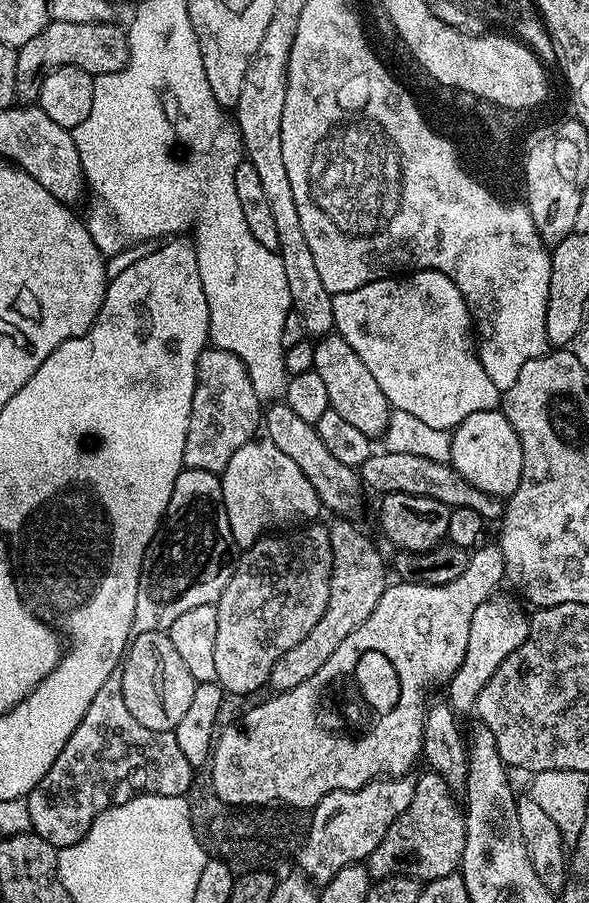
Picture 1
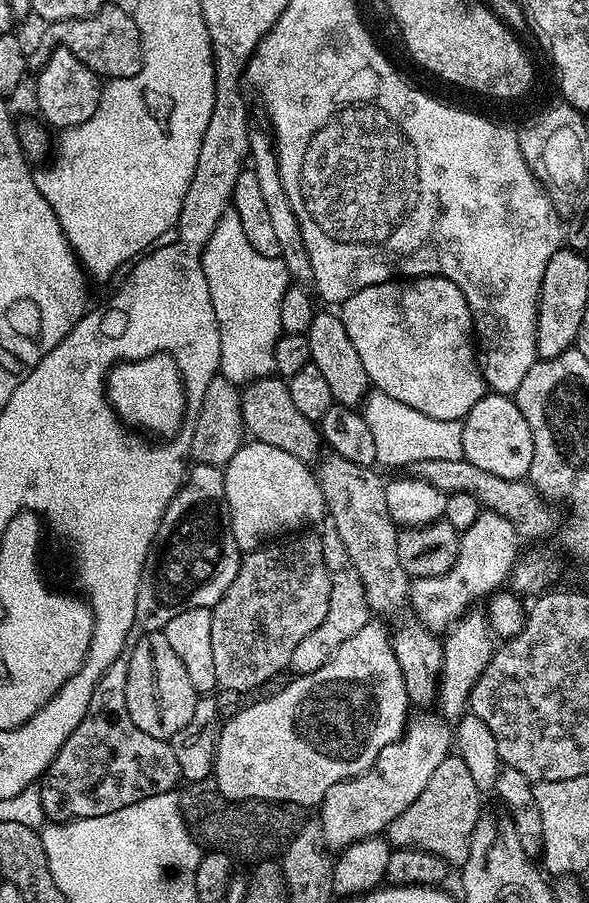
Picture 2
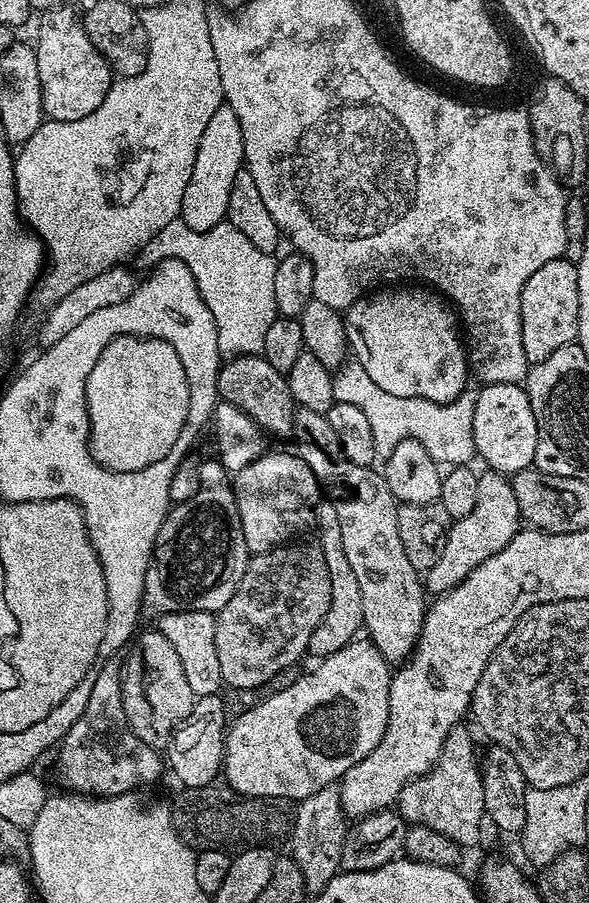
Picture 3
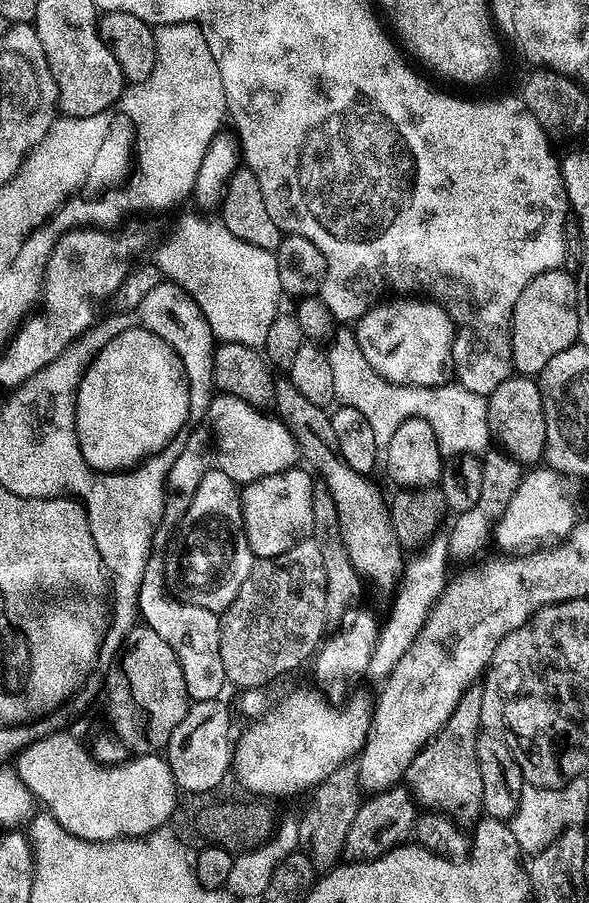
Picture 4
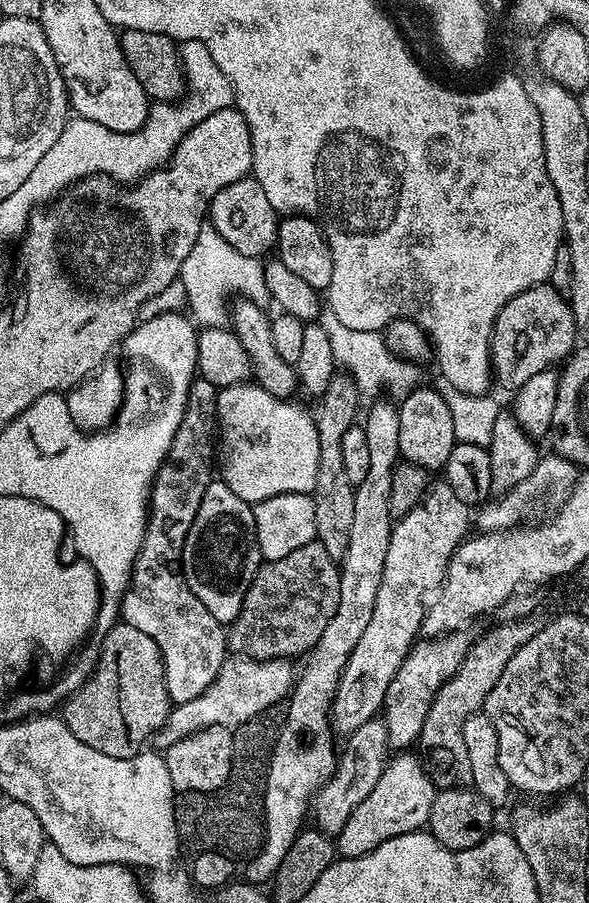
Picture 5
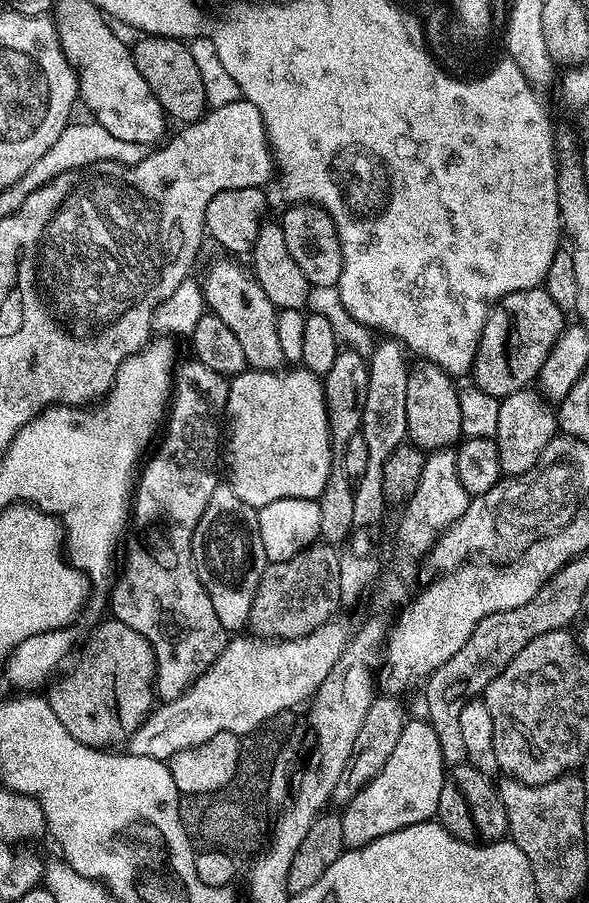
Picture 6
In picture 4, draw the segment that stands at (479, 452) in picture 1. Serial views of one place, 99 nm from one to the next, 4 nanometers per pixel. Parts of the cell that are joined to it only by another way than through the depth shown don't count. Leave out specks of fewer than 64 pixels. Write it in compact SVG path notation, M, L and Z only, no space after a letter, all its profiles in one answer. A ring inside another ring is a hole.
M513 374L488 397L488 421L495 441L524 466L536 466L544 460L546 414L542 410L539 383L531 376Z

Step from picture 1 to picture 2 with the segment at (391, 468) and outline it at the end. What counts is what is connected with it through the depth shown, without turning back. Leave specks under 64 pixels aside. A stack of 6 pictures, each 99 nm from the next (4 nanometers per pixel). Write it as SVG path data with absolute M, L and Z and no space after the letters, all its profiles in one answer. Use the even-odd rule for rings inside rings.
M426 458L424 462L416 463L414 472L419 479L430 482L430 486L438 486L438 490L443 492L470 494L470 498L477 500L481 509L502 514L502 518L509 520L525 541L548 536L555 530L557 533L561 527L561 509L559 512L556 509L559 507L553 501L542 496L527 479L498 478L498 474L486 474L486 470L478 470L478 466L474 466L474 462L466 459Z

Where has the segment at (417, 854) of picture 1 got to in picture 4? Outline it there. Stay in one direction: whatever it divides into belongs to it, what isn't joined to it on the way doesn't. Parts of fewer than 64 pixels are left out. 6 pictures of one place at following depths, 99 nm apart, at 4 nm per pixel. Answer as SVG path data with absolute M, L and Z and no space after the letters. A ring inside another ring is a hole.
M471 686L458 698L458 704L454 706L454 712L450 718L434 734L432 740L426 742L426 746L410 762L406 770L403 783L408 791L425 809L444 812L457 822L472 820L476 822L482 816L482 776L478 774L478 760L476 758L476 735L482 730L480 719L482 718L482 687Z

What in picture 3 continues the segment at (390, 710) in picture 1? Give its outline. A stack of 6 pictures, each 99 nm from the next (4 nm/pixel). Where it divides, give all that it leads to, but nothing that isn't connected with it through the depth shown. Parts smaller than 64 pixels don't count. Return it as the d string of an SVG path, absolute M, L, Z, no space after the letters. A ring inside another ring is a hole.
M484 470L480 472L478 482L478 502L470 514L452 521L446 546L442 546L442 554L438 562L426 573L426 588L429 593L443 594L458 586L471 572L486 558L498 554L514 538L514 534L521 531L522 517L520 507L514 498L511 479L505 473ZM357 638L342 650L323 657L317 664L320 665L313 672L308 672L305 676L298 677L293 684L286 685L281 692L276 692L273 696L268 696L265 700L258 701L253 708L246 709L233 724L231 721L224 738L224 767L222 769L223 779L228 779L225 780L227 787L233 788L235 792L240 792L244 796L273 796L275 800L299 802L318 790L333 787L344 777L346 770L350 770L350 766L362 762L362 758L366 758L366 754L370 754L370 750L374 750L374 746L378 746L378 742L382 742L382 738L386 734L388 719L390 718L390 682L392 681L393 673L393 669L388 661L385 660L384 655L372 645L371 640Z

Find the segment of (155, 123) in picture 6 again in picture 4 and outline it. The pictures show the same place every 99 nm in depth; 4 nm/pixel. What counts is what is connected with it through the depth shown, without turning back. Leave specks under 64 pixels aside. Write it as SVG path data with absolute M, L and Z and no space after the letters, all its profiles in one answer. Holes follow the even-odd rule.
M54 36L54 60L48 60L50 68L54 68L54 82L58 90L56 103L59 111L65 116L93 116L109 111L112 104L126 89L126 81L118 66L118 58L110 54L106 42L94 36Z

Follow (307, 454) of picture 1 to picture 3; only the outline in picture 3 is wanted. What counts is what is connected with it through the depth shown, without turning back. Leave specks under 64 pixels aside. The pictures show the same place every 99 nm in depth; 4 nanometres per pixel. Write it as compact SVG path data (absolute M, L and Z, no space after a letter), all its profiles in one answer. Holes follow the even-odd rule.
M262 354L225 359L220 365L216 395L223 403L238 406L238 410L249 416L269 437L291 437L298 406L290 394L287 375L274 370Z

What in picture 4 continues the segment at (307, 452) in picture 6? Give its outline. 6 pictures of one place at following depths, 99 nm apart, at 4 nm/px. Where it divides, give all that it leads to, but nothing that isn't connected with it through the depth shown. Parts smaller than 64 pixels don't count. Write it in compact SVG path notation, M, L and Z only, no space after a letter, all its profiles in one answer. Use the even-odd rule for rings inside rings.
M213 395L208 403L207 423L214 437L214 448L218 453L218 467L237 486L252 484L264 476L274 476L288 468L297 467L298 447L292 432L275 415L261 410L242 398Z

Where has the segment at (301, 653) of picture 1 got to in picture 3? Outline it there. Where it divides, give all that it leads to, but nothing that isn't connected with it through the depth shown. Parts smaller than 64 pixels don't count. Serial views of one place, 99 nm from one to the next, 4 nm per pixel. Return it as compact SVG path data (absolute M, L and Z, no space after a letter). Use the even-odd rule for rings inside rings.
M321 499L317 504L314 528L315 531L320 531L318 547L322 550L326 558L326 566L330 570L330 610L326 610L326 618L318 622L318 630L310 634L307 655L323 658L342 650L347 644L357 639L364 628L364 619L362 618L362 593L358 587L358 578L346 559L346 550L342 550L342 530L331 499Z

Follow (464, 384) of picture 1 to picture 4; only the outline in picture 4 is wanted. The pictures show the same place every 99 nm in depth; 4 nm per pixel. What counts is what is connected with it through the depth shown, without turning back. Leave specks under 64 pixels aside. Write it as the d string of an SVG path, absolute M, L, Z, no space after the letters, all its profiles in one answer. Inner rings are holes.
M388 298L355 321L354 331L366 360L387 380L410 386L434 386L449 379L454 325L439 304L427 298Z

